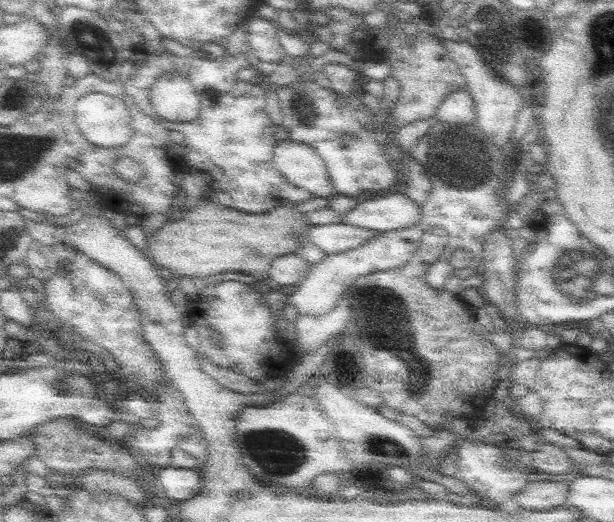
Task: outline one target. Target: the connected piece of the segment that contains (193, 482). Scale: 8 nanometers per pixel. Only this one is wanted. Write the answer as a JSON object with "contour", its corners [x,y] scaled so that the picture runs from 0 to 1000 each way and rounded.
{"contour":[[[265,897],[259,908],[262,944],[288,960],[309,958],[324,946],[329,912],[322,897]]]}

